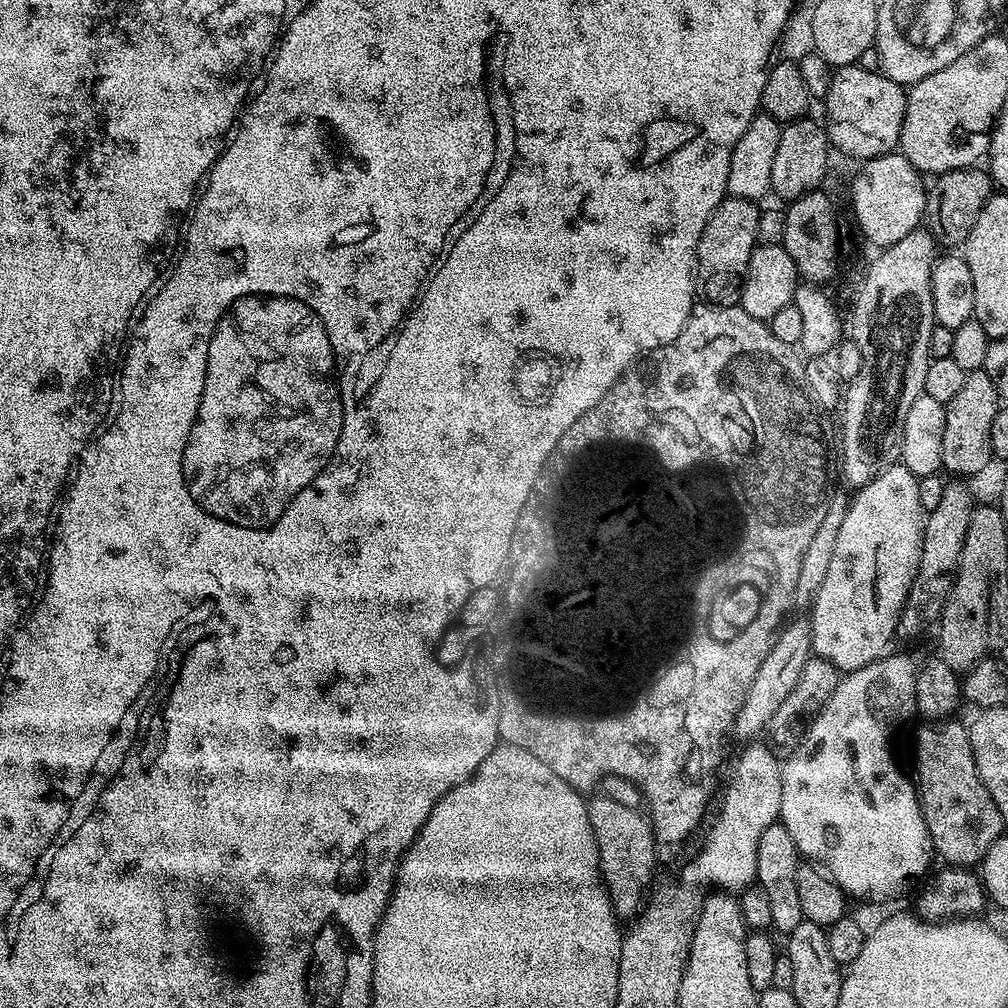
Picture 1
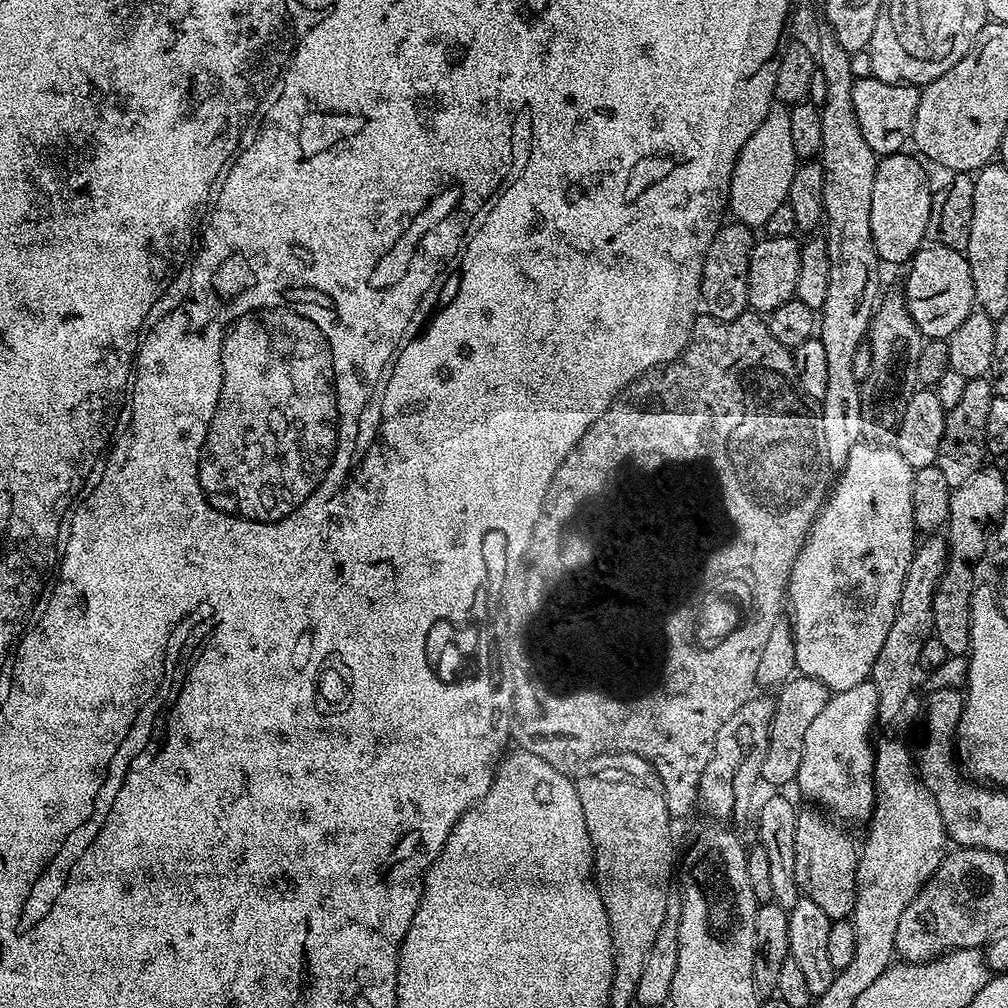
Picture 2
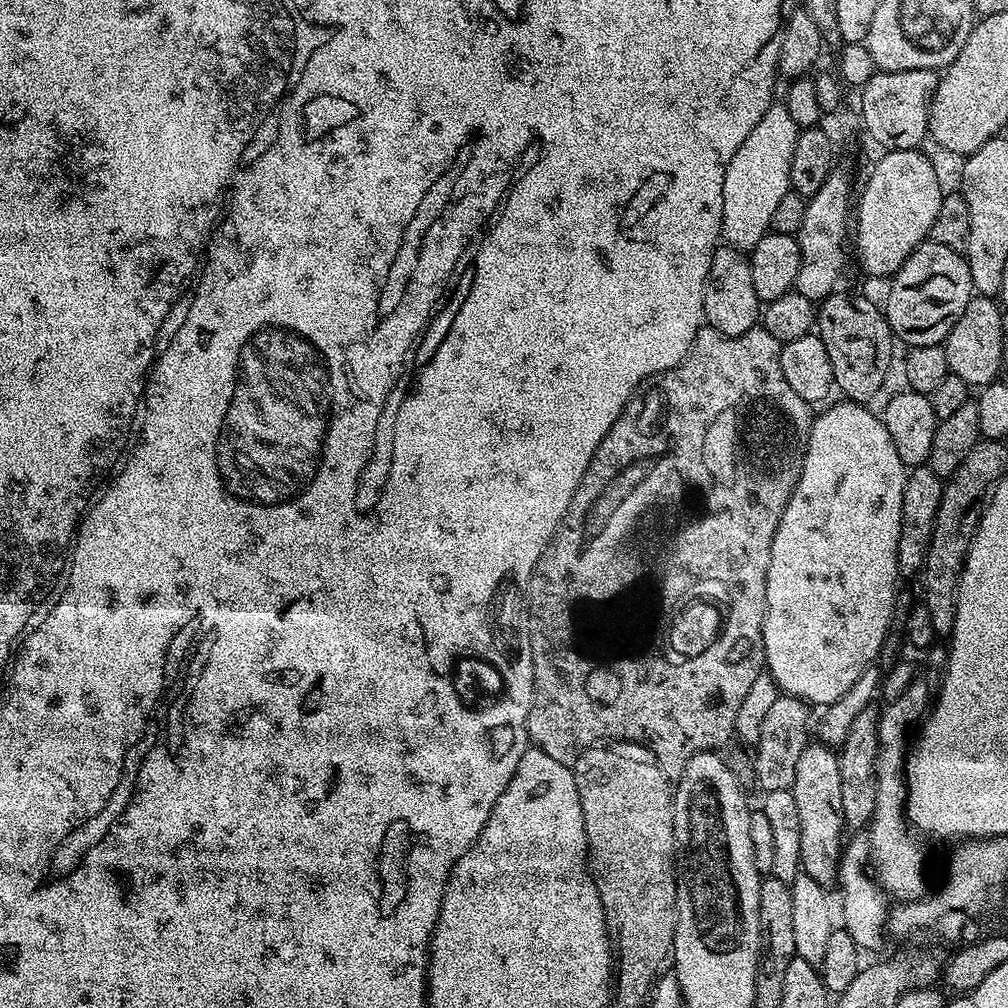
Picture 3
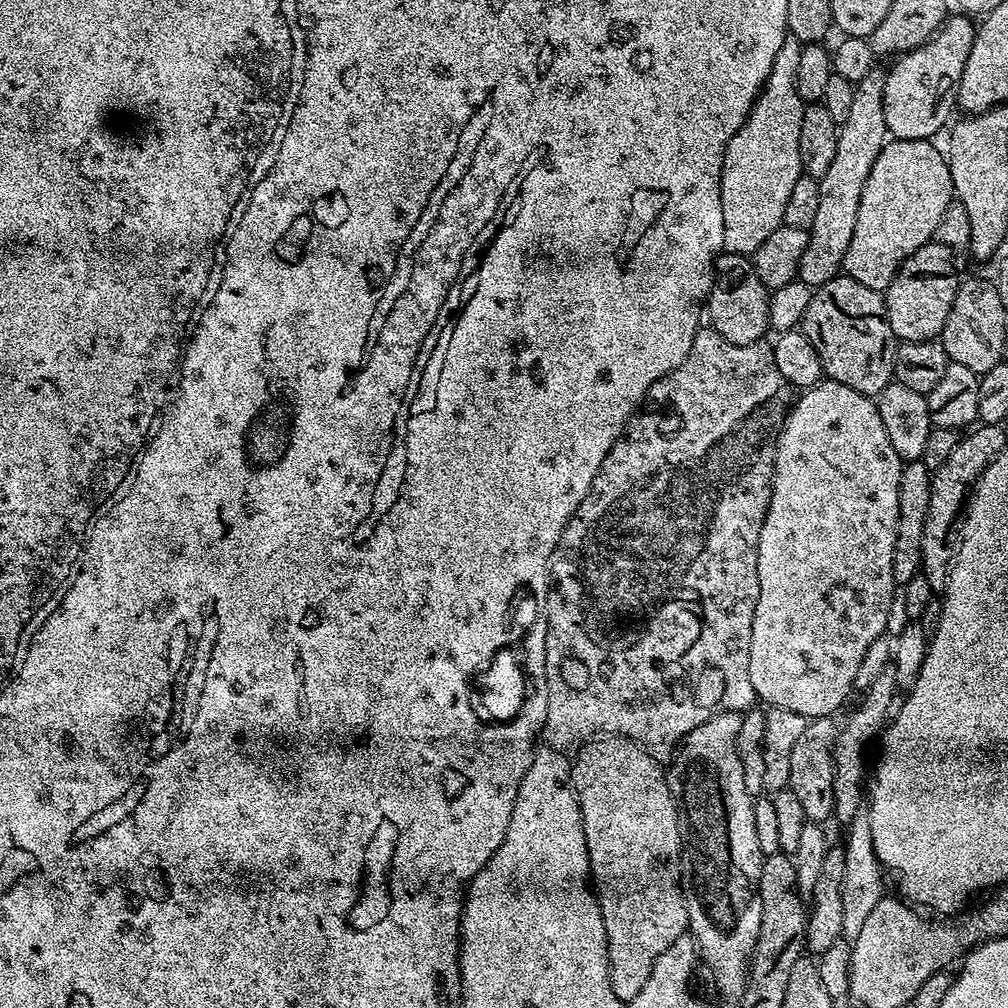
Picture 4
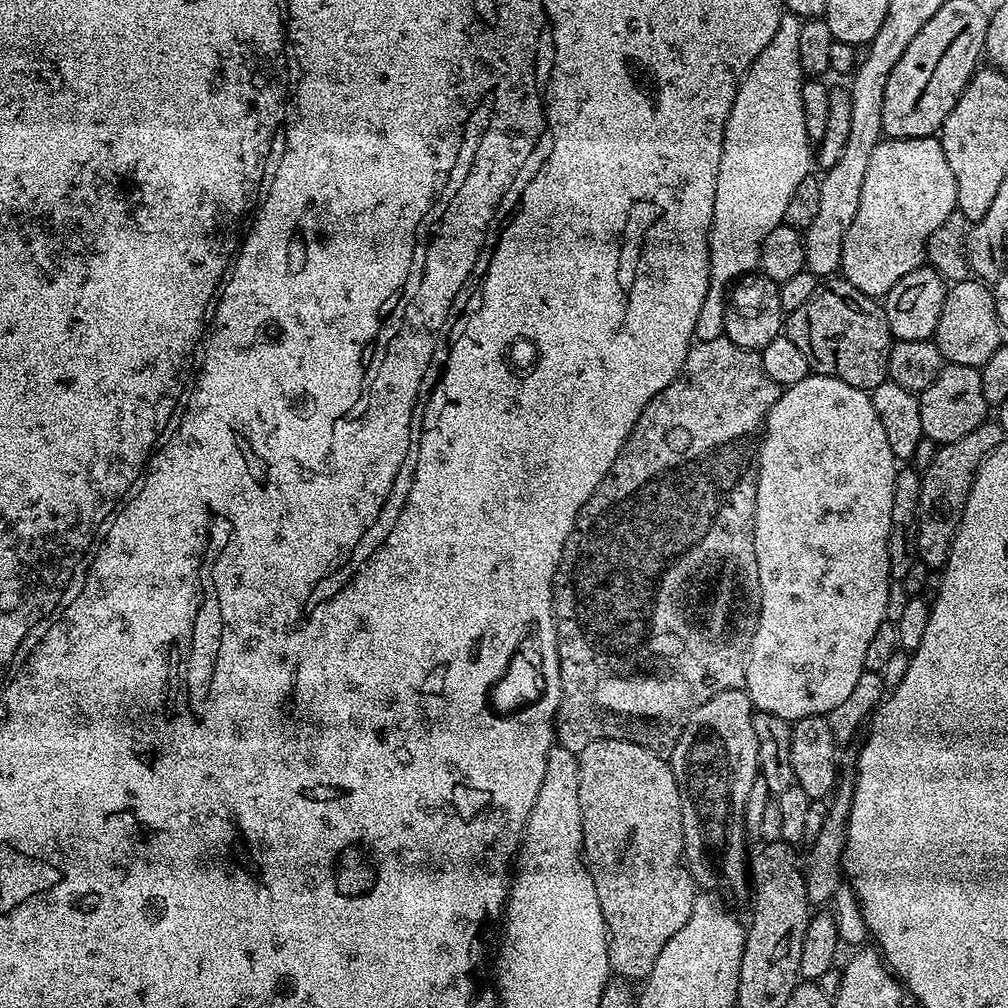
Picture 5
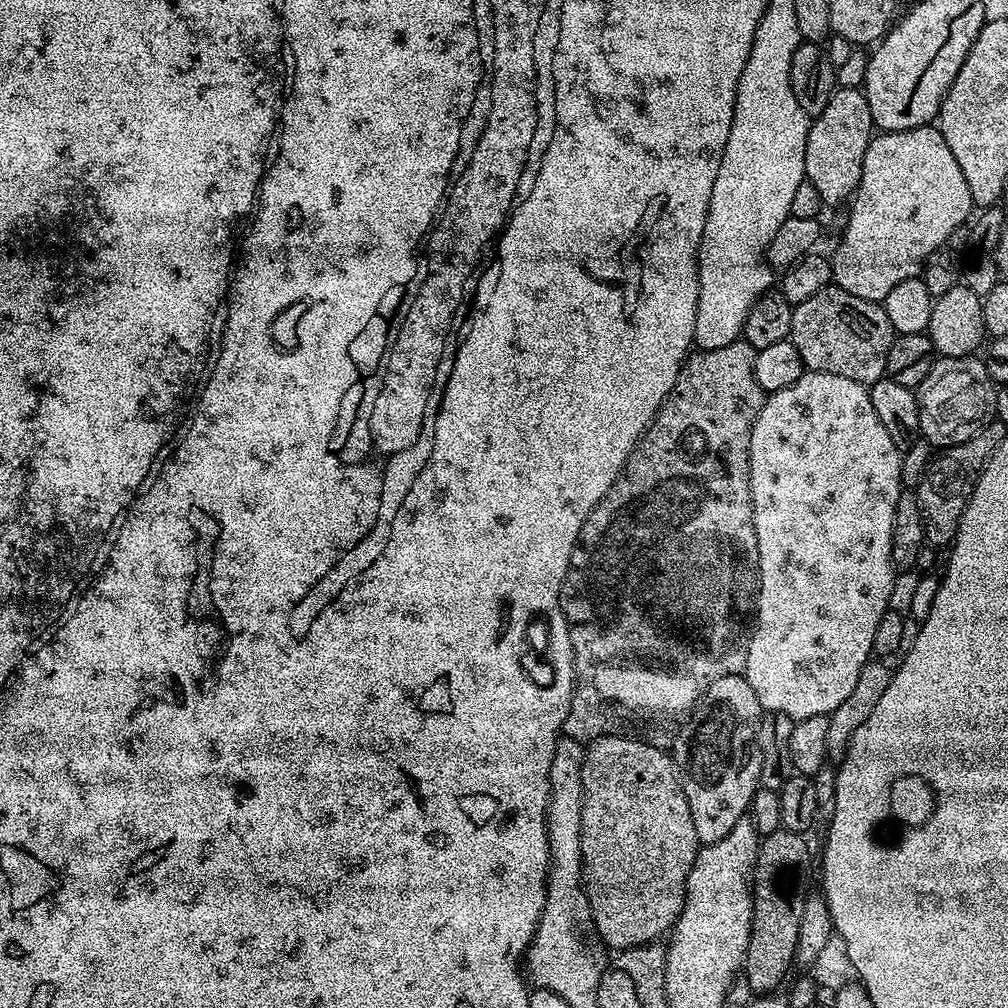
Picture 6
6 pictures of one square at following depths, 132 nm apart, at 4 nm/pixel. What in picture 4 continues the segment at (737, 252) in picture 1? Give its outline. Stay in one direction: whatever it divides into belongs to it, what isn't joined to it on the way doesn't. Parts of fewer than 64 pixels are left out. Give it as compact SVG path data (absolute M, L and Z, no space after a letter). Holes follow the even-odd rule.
M735 254L717 255L714 261L715 267L732 268L729 272L724 272L715 277L712 293L708 295L706 305L706 320L713 330L726 342L734 342L738 346L753 344L765 339L769 335L768 315L770 306L768 297L770 290L758 278L758 274L745 267L745 257Z

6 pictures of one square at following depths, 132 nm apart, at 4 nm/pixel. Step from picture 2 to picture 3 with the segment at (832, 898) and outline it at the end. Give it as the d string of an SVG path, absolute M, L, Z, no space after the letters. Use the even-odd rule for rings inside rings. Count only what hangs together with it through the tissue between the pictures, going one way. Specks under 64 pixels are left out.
M807 744L798 757L798 767L794 769L794 782L790 790L798 806L798 830L802 834L800 867L803 875L825 886L835 885L842 841L846 836L846 825L842 817L842 777L837 753L827 744Z

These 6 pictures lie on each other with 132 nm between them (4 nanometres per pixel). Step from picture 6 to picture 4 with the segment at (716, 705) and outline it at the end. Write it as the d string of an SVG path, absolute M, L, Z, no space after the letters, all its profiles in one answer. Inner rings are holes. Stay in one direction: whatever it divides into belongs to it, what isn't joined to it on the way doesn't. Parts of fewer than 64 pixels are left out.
M723 712L710 722L695 728L692 733L684 737L667 769L668 789L676 803L678 818L680 819L680 889L684 891L684 901L686 902L686 914L688 915L688 932L693 940L696 941L696 951L699 959L708 967L708 972L712 975L712 980L716 983L716 992L724 1000L738 1002L744 993L744 987L748 981L748 965L756 939L758 930L762 926L762 902L760 901L760 875L762 874L762 862L764 852L758 846L758 834L754 831L754 810L752 801L754 797L746 790L746 781L742 779L742 758L738 758L738 726L740 725L741 713Z

